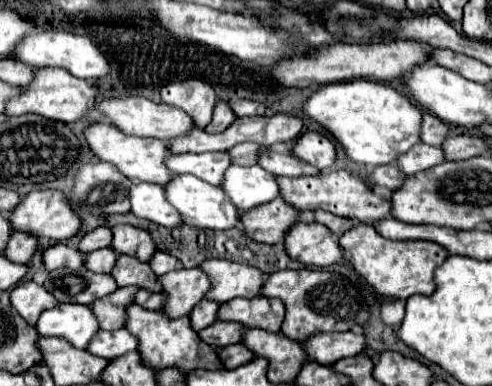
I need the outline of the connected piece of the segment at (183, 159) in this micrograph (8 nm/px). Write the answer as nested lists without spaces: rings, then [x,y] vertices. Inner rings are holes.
[[[209,152],[209,154],[175,154],[167,160],[167,168],[173,174],[193,174],[213,186],[223,182],[223,172],[231,166],[229,152]]]

